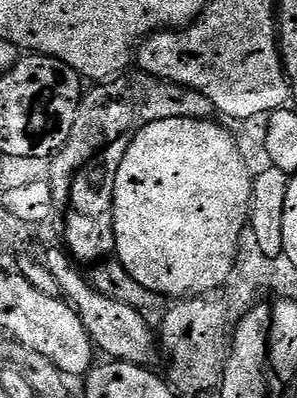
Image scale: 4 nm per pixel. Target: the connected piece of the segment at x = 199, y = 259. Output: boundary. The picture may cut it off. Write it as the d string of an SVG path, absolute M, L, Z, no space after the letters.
M175 118L174 120L158 120L154 124L144 126L132 134L132 143L126 148L126 156L122 160L122 168L118 168L118 180L114 180L114 232L116 233L115 257L125 266L126 272L143 288L154 293L163 294L168 300L187 300L197 296L208 296L211 290L220 290L231 276L231 269L237 263L240 237L249 225L248 209L252 207L252 180L254 170L248 167L236 138L216 120L207 118Z

